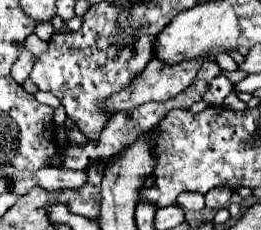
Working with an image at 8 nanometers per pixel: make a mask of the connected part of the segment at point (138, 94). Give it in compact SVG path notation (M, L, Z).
M193 58L189 62L179 62L179 64L165 64L165 62L159 62L159 60L151 60L149 66L139 74L139 78L135 78L131 82L131 86L127 86L125 90L109 96L105 100L105 106L101 106L107 114L117 114L117 112L123 112L123 110L129 110L129 108L135 108L135 106L141 106L145 102L165 102L173 96L177 96L179 92L183 92L187 86L191 86L191 82L195 80L199 68L201 68L203 60L201 58Z

